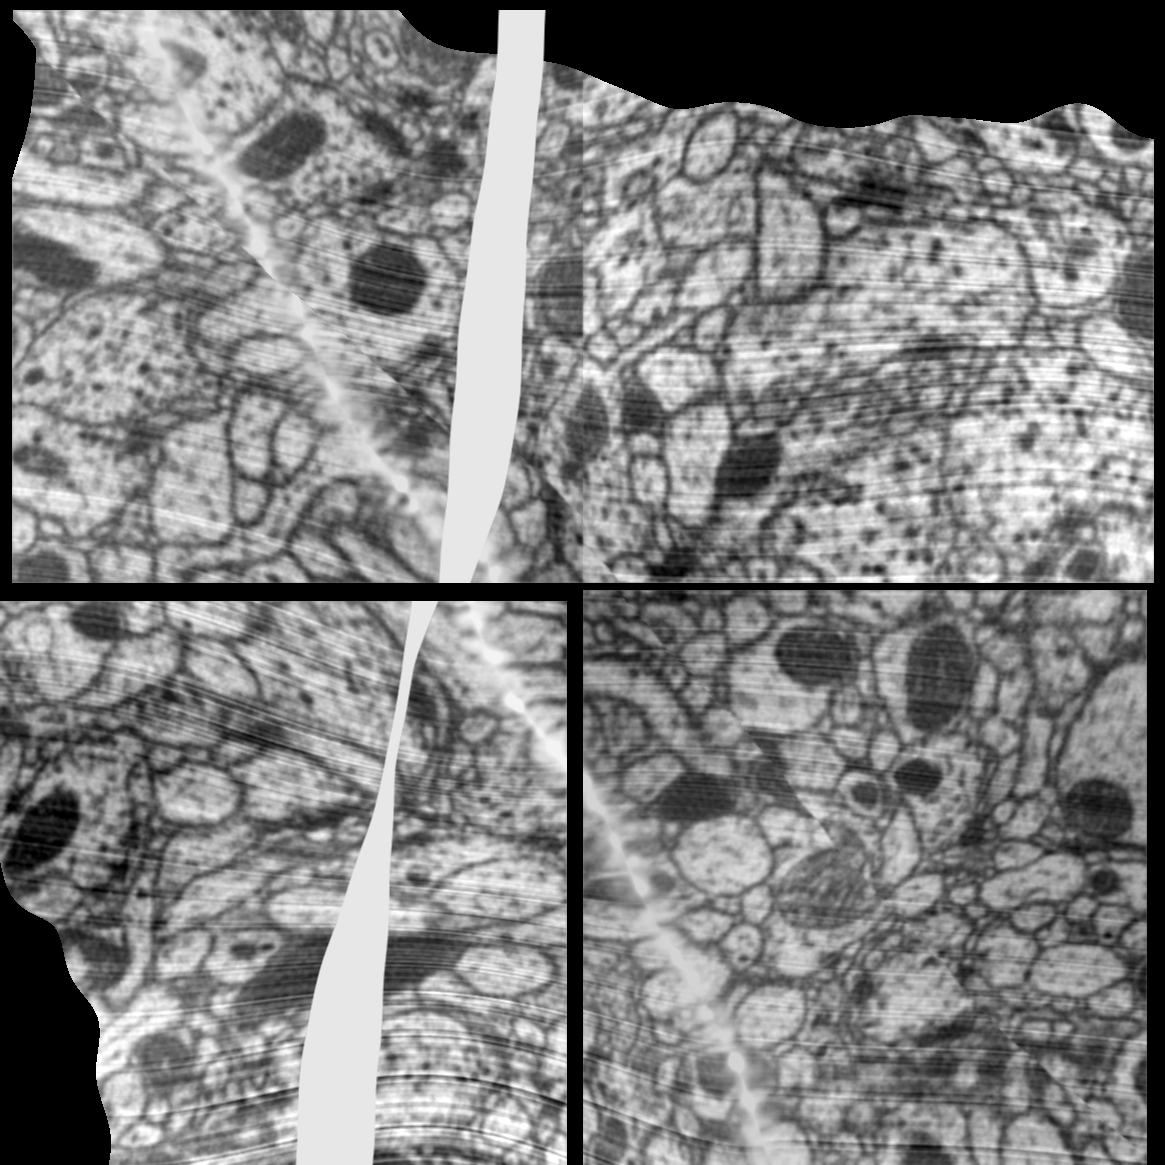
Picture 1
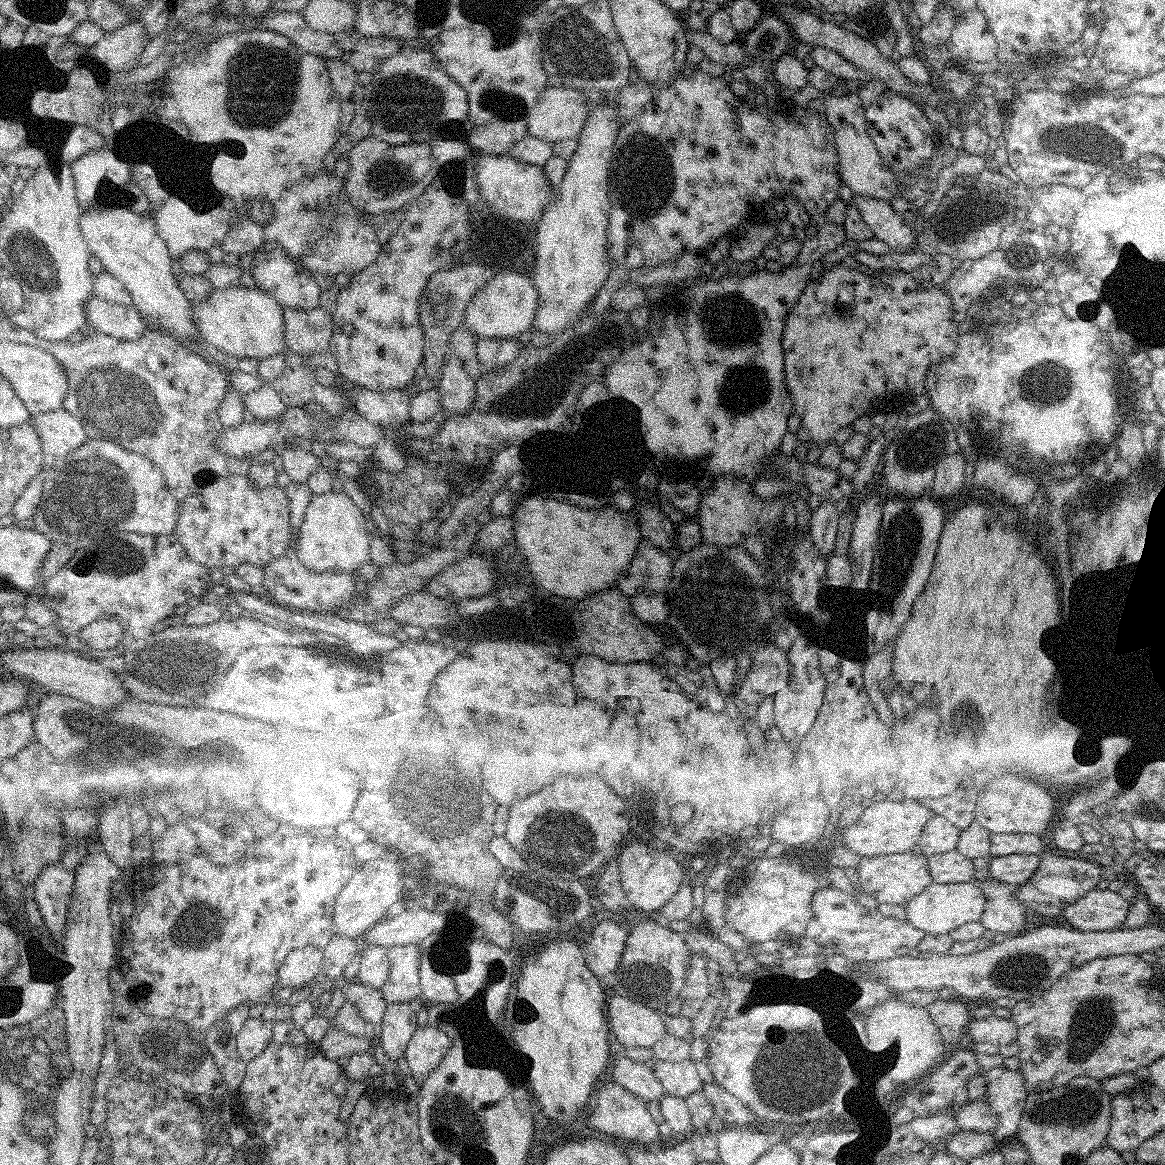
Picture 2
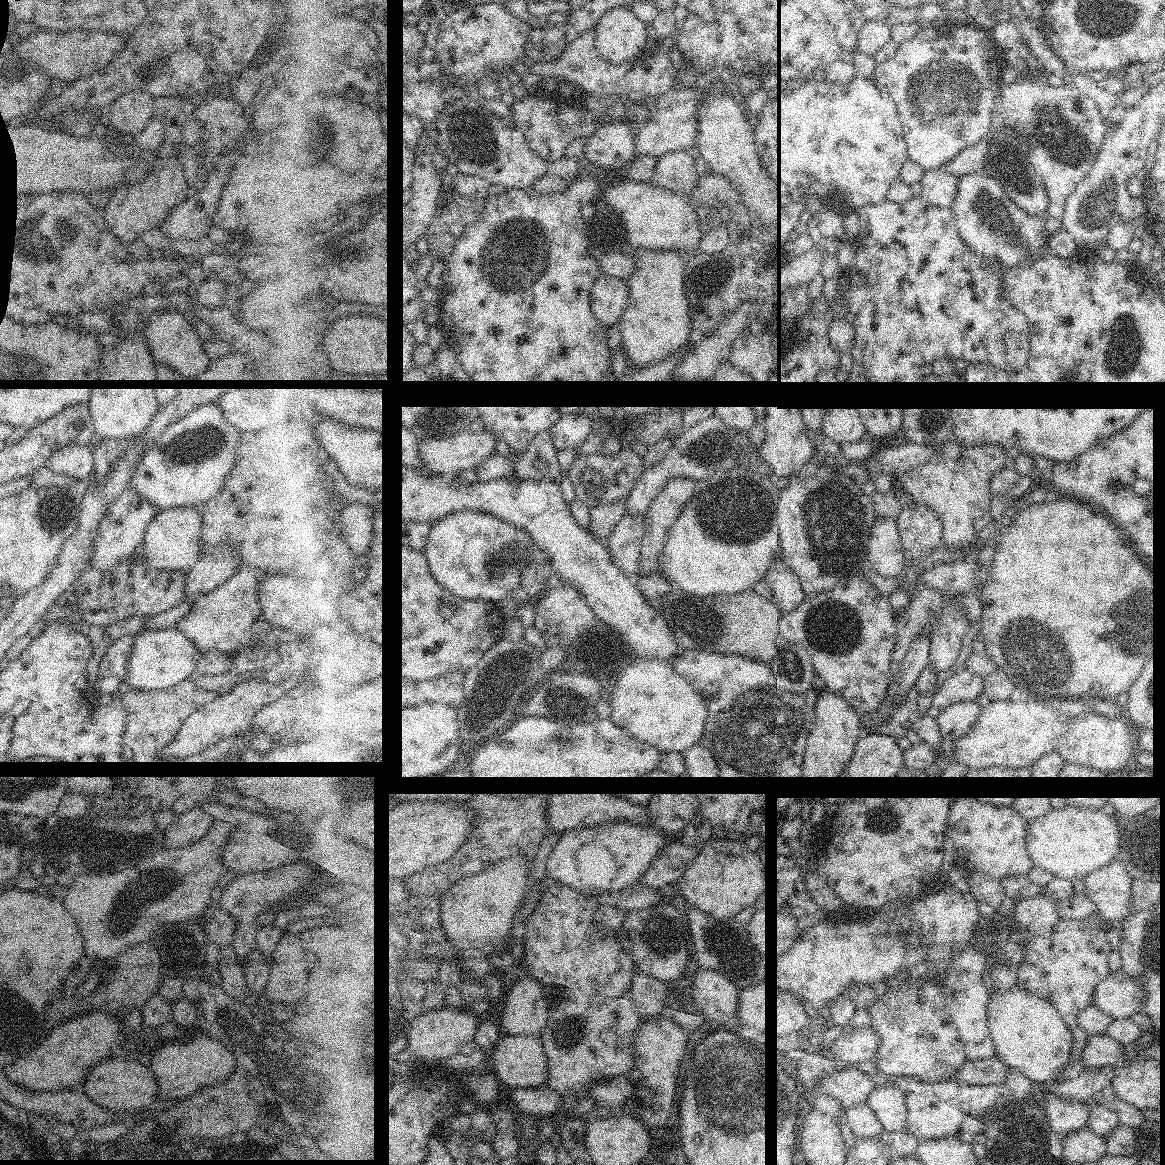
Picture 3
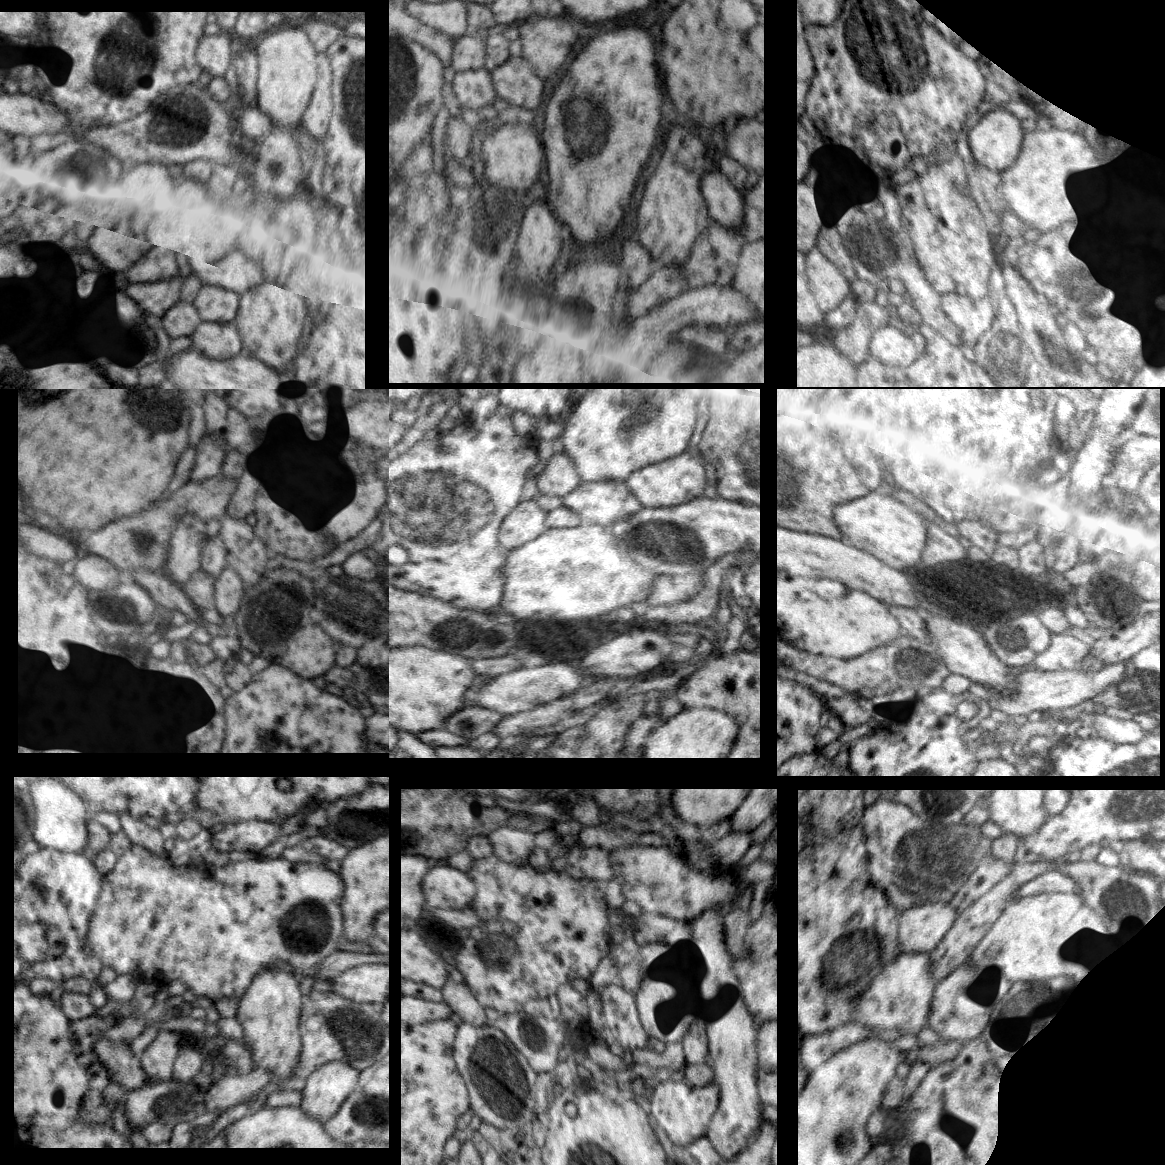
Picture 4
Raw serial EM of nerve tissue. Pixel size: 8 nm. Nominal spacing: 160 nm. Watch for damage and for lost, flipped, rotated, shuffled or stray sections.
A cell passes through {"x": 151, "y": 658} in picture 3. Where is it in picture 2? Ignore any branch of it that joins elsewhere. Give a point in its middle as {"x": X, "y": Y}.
{"x": 15, "y": 553}

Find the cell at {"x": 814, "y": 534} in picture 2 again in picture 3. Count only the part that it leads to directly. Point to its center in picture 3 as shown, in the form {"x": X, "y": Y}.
{"x": 885, "y": 546}

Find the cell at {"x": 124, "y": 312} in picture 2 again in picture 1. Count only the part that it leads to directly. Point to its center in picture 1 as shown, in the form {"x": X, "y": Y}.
{"x": 317, "y": 556}

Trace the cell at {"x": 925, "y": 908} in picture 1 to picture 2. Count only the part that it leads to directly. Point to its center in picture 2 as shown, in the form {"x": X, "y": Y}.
{"x": 802, "y": 822}

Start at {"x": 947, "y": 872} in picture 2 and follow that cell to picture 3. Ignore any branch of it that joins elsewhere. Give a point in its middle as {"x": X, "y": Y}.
{"x": 1034, "y": 803}

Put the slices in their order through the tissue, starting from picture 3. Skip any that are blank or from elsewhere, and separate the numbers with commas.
3, 1, 4, 2

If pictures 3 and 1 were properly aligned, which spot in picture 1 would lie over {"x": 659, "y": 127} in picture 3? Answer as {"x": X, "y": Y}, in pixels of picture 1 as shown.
{"x": 727, "y": 279}

